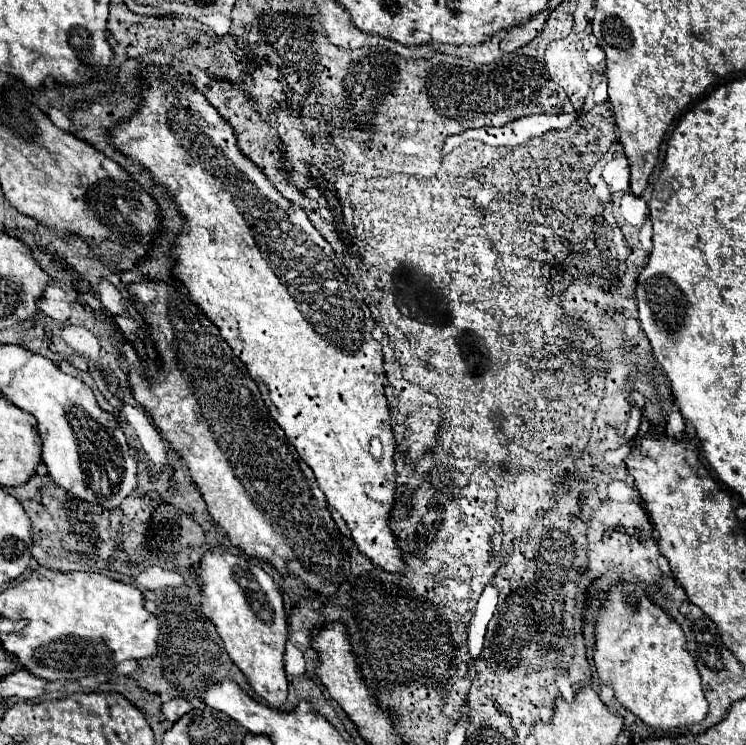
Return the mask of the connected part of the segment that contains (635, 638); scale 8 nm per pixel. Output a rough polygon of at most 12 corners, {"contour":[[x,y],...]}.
{"contour":[[643,585],[599,599],[593,661],[653,729],[707,715],[675,619]]}

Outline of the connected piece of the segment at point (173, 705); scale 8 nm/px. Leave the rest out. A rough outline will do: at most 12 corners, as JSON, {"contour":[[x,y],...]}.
{"contour":[[181,697],[163,703],[163,715],[175,723],[193,705]]}

